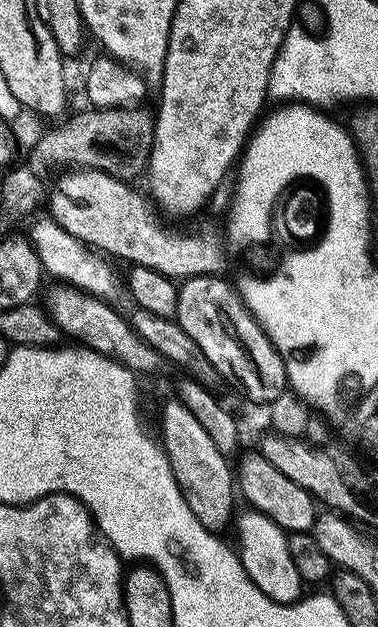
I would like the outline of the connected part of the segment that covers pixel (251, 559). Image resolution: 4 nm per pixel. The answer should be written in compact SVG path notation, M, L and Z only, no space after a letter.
M247 509L247 514L239 513L236 518L236 530L238 526L238 546L236 553L242 560L242 567L248 572L248 576L279 606L291 606L303 597L304 581L292 560L289 551L288 534L275 524L272 519L255 509Z

